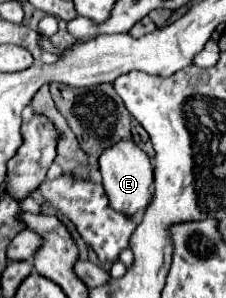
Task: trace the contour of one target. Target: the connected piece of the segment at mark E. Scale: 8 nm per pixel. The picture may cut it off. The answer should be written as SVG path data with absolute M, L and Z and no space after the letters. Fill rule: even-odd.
M123 139L111 145L111 149L105 149L99 157L99 171L103 177L103 187L109 197L109 205L123 213L123 215L137 215L141 209L145 209L151 201L151 185L153 185L153 163L133 141Z

